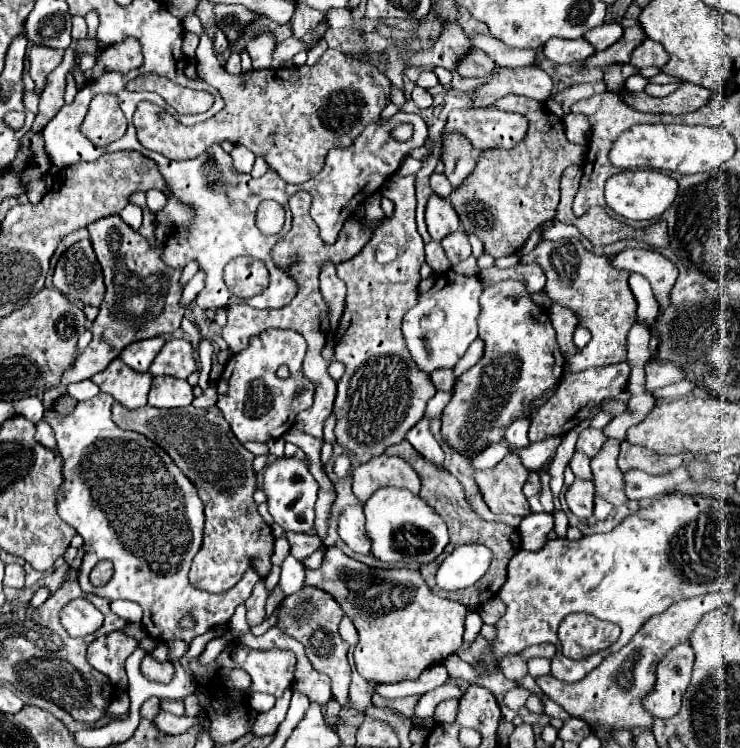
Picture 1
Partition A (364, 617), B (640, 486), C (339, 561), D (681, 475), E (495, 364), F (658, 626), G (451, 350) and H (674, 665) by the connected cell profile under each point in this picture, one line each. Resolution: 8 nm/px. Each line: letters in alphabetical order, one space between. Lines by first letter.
A C
B D
E
F
G
H

